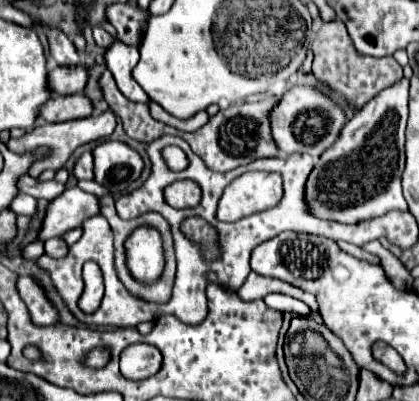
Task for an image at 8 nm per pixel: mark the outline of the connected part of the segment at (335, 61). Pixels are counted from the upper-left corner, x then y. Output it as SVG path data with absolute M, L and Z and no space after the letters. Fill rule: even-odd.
M331 20L321 26L313 40L313 54L315 54L313 74L317 76L317 80L327 82L331 90L345 96L347 102L353 104L355 108L361 108L365 102L375 98L385 86L391 86L403 76L403 68L397 64L393 56L375 58L357 54L357 50L353 50L353 42L347 34L347 28L341 20Z

